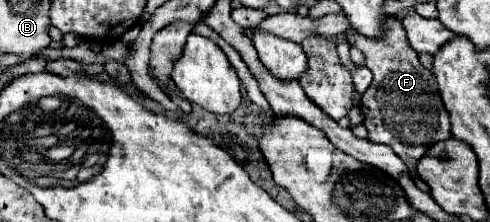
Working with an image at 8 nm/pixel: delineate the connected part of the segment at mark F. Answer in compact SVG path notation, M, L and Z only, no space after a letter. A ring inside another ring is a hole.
M389 19L385 27L389 31L381 39L369 39L359 33L353 33L349 37L351 43L365 53L365 65L373 73L373 81L361 97L361 113L365 117L363 123L369 131L369 139L375 143L391 145L393 151L409 167L409 173L415 185L421 191L429 191L427 183L417 175L415 167L417 167L417 161L427 153L427 149L433 143L451 137L449 117L439 97L437 81L433 73L421 65L417 51L411 49L401 21Z

